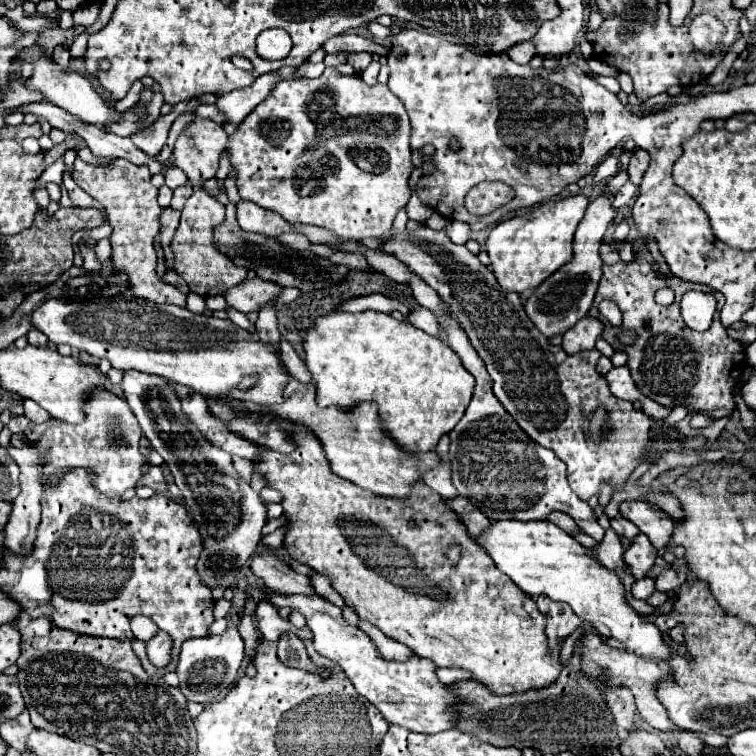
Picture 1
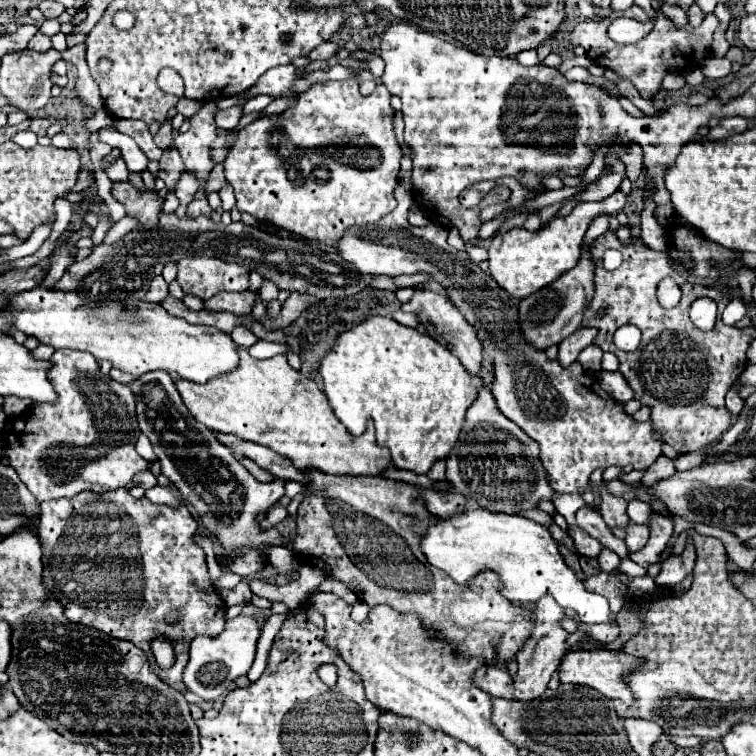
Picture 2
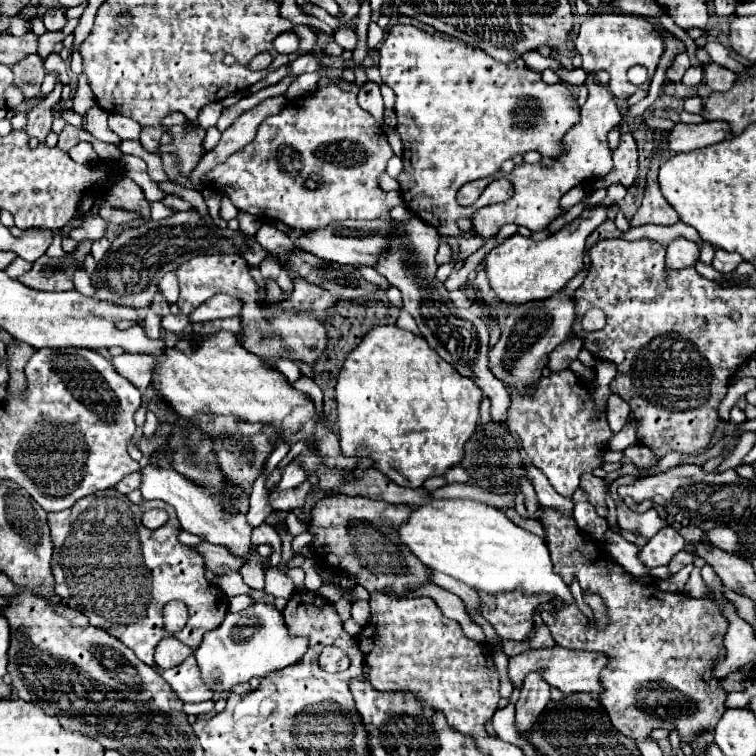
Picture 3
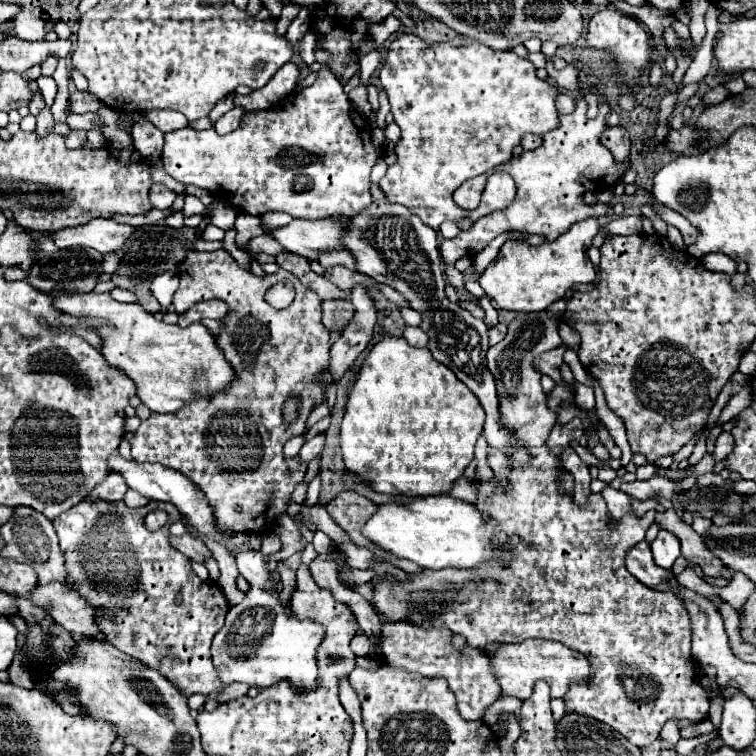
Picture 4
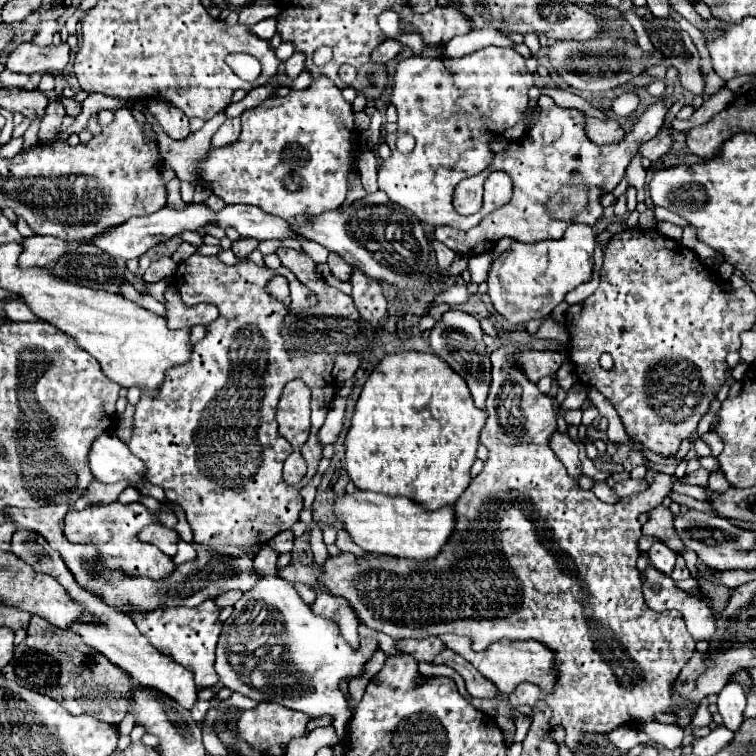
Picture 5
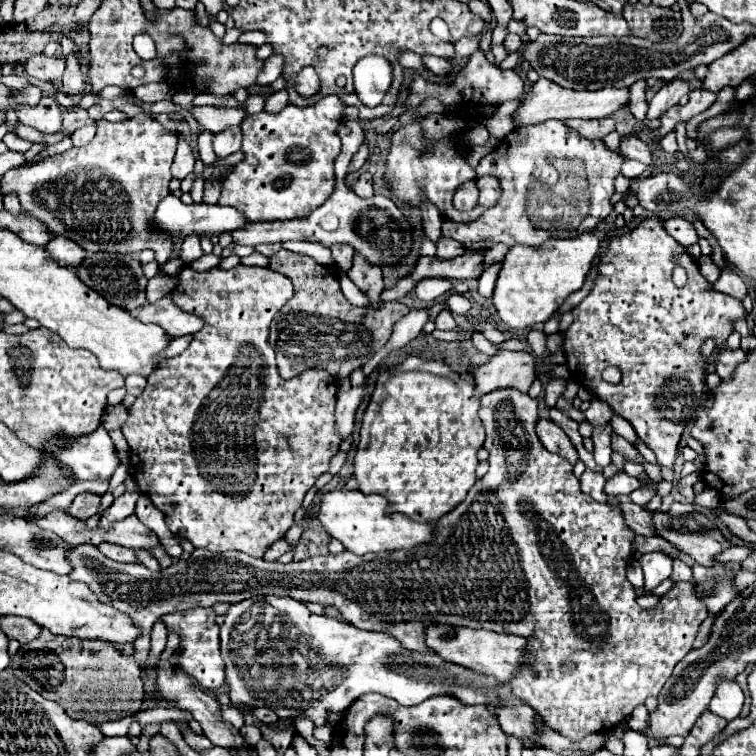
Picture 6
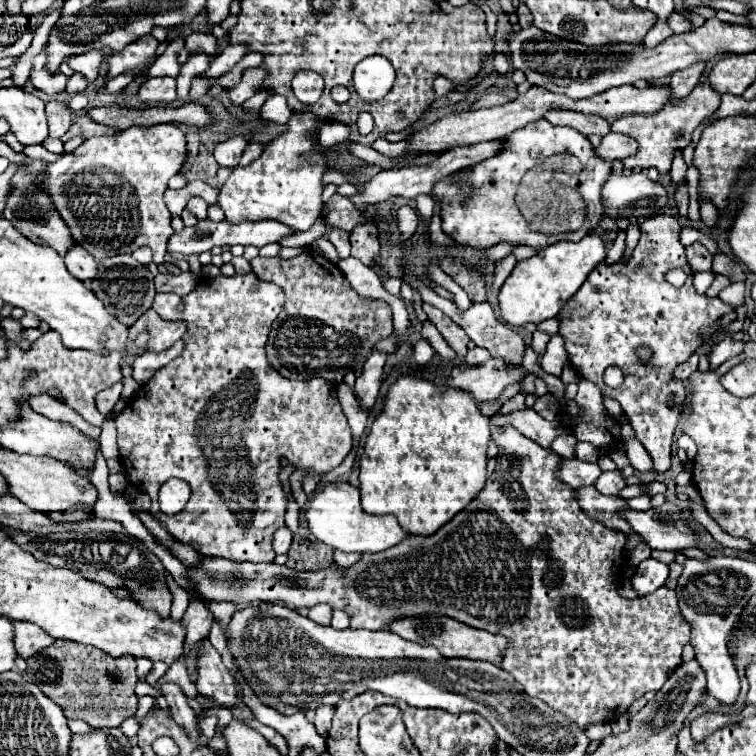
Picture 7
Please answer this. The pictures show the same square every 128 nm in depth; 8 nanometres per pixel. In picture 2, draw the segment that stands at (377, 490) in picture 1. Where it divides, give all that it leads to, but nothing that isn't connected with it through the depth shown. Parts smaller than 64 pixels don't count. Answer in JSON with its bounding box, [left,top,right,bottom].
[176,282,394,476]

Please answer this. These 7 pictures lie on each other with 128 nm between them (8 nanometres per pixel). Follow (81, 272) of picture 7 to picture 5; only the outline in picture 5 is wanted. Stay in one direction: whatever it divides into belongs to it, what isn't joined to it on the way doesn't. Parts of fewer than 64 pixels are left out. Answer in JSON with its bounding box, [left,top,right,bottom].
[20,236,66,268]

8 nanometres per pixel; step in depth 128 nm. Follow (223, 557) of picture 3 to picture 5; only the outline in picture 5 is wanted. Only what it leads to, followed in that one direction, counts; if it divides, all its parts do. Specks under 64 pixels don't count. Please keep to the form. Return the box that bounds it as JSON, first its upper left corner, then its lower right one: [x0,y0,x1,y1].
[142,524,180,556]

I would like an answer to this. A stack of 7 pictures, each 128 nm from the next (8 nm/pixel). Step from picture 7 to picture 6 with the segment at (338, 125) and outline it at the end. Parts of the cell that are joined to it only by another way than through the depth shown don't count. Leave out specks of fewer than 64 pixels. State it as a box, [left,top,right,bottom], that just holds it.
[230,120,414,268]

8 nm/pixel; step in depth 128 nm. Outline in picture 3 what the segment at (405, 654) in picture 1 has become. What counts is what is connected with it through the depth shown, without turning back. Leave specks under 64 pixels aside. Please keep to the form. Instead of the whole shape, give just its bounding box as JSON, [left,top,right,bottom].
[352,600,370,624]

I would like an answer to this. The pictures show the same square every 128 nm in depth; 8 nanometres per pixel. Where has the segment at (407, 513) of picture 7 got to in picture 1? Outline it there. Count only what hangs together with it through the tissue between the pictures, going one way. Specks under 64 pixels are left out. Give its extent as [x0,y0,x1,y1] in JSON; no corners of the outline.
[304,312,474,452]

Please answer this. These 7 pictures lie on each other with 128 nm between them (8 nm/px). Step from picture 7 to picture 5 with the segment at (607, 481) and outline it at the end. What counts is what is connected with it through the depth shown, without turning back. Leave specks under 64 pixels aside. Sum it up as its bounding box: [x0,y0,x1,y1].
[610,478,648,498]

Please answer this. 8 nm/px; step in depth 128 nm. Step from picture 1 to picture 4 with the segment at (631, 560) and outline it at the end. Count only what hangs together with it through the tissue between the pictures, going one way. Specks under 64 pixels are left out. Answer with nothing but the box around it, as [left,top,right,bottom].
[602,486,630,518]

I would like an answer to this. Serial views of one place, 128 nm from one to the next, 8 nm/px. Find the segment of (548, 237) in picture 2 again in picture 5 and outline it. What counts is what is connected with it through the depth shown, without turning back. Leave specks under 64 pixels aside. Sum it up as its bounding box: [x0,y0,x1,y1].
[488,222,594,324]

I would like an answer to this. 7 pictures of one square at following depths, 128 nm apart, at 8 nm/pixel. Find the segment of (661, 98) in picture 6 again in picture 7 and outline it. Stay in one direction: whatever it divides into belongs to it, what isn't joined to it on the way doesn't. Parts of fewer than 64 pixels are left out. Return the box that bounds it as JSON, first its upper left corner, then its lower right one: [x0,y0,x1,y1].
[668,64,704,98]

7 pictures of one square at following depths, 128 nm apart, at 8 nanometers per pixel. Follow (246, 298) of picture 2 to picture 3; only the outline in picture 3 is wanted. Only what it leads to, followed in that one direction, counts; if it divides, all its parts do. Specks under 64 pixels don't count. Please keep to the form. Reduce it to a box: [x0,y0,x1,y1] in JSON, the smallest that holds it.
[190,294,242,322]

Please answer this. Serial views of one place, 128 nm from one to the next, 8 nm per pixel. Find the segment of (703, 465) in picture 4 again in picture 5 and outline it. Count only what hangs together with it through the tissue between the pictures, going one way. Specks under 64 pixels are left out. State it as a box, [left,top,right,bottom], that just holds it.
[278,342,710,750]

